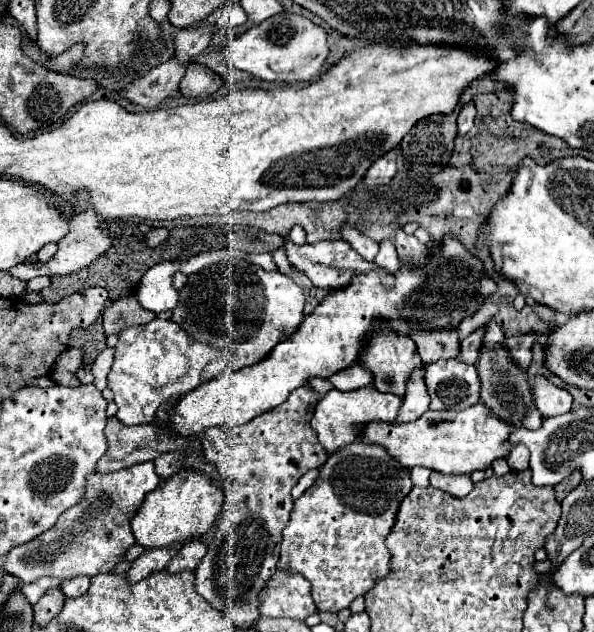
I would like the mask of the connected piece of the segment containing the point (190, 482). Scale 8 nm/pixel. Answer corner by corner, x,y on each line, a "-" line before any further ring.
183,468
177,474
173,474
167,480
167,484
163,484
163,488
157,488
145,496
141,508
137,510
137,514
131,520
131,530
133,530
135,542
139,546
143,546
145,550
153,550
153,548
171,548
177,542
191,542
193,538
201,538
213,526
217,514
221,512
221,506
223,506
223,492
207,476
203,476
195,470

